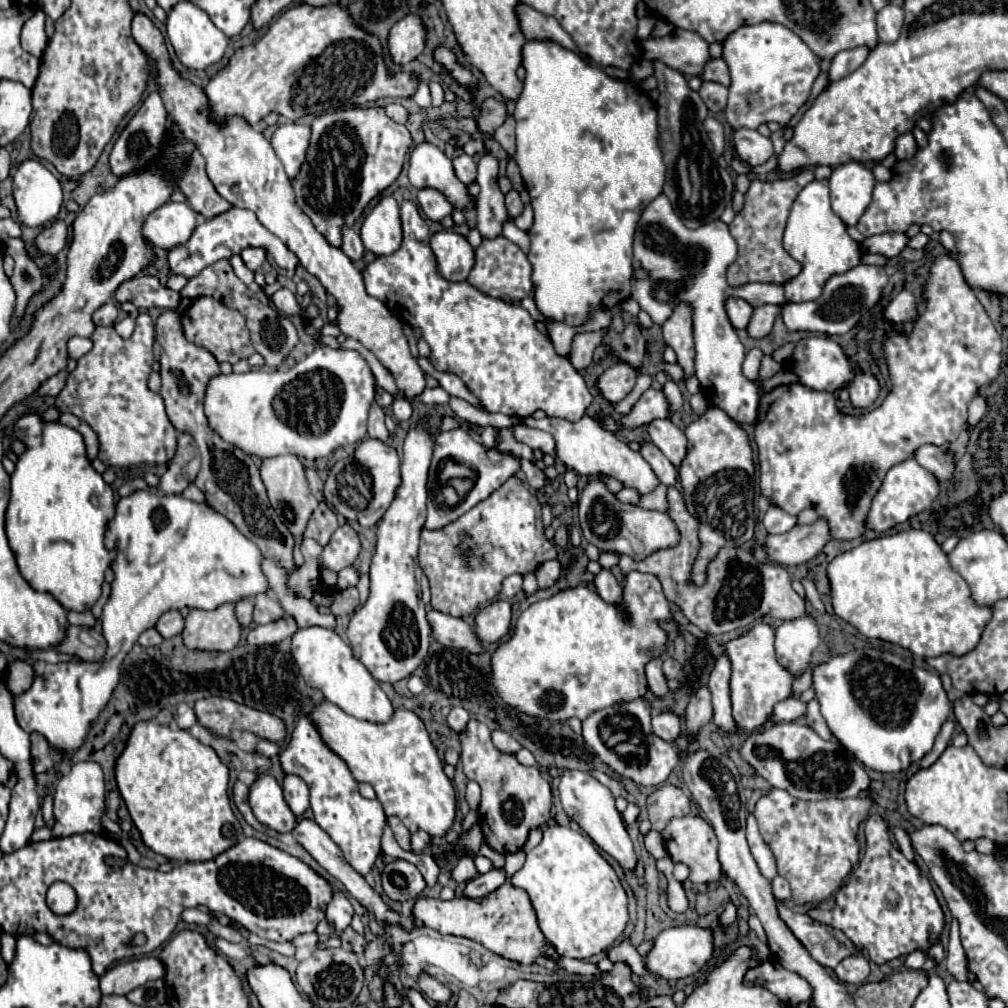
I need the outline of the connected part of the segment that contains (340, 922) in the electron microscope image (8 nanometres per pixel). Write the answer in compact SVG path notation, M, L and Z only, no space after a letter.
M335 892L327 910L325 910L325 918L317 924L315 932L317 934L341 934L353 918L353 906L349 902L349 898L343 892Z

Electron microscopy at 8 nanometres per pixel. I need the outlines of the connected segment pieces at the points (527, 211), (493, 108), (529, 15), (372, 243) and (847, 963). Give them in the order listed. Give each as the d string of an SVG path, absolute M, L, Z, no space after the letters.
M527 204L526 208L523 211L523 214L521 214L521 216L519 216L517 220L515 220L515 224L517 224L517 226L521 228L521 230L529 230L533 225L533 222L534 222L533 210L531 205Z
M487 98L481 104L481 116L479 116L479 130L485 134L493 134L507 118L507 104L497 98Z
M519 2L515 6L515 14L517 14L517 20L519 20L519 28L521 32L525 34L525 38L549 38L549 40L555 40L559 44L563 44L565 48L581 54L577 50L577 46L573 44L573 40L569 38L569 34L559 26L559 22L553 18L553 16L545 16L537 10L533 10L531 6L525 6L523 2Z
M393 196L381 198L365 216L361 226L363 246L375 256L393 254L401 246L399 206Z
M849 956L839 962L835 974L845 984L863 984L869 976L869 960L865 956Z

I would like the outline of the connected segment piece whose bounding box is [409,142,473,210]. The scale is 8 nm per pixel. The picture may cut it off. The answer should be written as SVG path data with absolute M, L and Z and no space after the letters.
M421 142L413 146L409 156L409 180L417 190L427 186L437 188L459 210L465 210L469 200L473 200L467 188L457 180L451 158L447 158L431 142Z

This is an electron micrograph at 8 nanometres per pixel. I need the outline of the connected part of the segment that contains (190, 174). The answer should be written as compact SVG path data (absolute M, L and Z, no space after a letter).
M199 152L191 154L191 164L179 182L179 190L187 196L189 206L205 218L215 218L231 208L231 204L217 194L213 182L209 182L209 176L205 174L205 160Z

